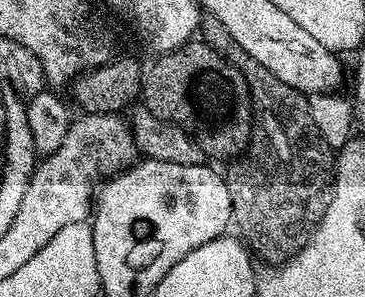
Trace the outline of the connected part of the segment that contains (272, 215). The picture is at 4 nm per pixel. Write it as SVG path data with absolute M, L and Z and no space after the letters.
M206 17L200 23L200 35L207 45L224 61L228 61L244 77L250 94L250 104L254 110L253 126L250 129L250 145L244 154L233 160L230 167L224 171L224 178L228 185L228 197L232 197L233 226L238 226L237 234L248 244L249 250L255 256L263 255L270 265L281 265L286 260L297 255L298 251L310 240L318 222L324 217L327 207L332 202L332 188L335 186L334 160L335 148L328 145L328 141L320 133L316 121L312 117L310 99L303 92L292 89L292 85L284 85L276 73L268 73L256 57L244 53L237 41L232 41L232 33L220 25L220 21Z

